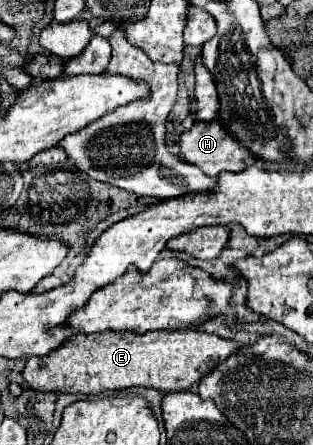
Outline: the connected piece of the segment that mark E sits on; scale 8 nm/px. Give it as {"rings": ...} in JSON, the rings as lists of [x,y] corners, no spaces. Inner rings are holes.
{"rings":[[[162,330],[146,332],[142,336],[118,336],[118,332],[100,332],[100,334],[76,334],[68,338],[48,356],[30,356],[24,368],[24,378],[30,388],[38,392],[74,392],[74,394],[100,394],[104,390],[118,390],[128,386],[148,386],[162,392],[192,390],[208,372],[216,368],[218,362],[224,362],[228,356],[240,352],[242,344],[234,340],[224,340],[220,336],[200,332],[200,330]]]}

